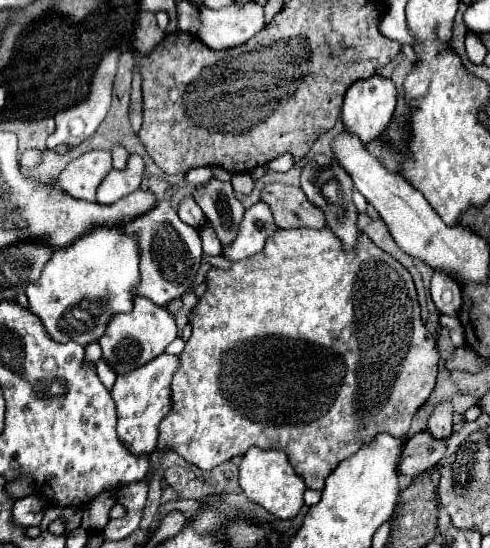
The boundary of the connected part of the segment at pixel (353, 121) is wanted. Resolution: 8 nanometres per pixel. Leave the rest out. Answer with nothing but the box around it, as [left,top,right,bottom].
[342,76,396,144]

